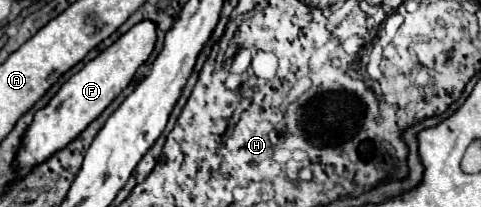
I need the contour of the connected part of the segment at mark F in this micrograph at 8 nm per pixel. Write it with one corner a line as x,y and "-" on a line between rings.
141,20
129,32
125,32
115,44
103,50
97,58
83,66
77,74
73,74
59,92
51,98
51,102
35,112
33,124
27,128
23,136
23,146
17,154
17,174
27,174
33,166
47,160
57,150
65,148
73,138
77,138
91,120
95,120
135,78
139,66
151,56
157,42
157,24
153,20

